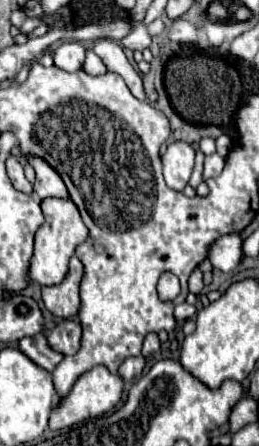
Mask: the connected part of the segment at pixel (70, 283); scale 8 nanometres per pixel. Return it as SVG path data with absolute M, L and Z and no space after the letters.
M71 257L69 275L63 279L63 283L55 287L43 287L43 303L45 307L61 317L71 319L79 311L79 283L83 279L83 263L77 257Z

